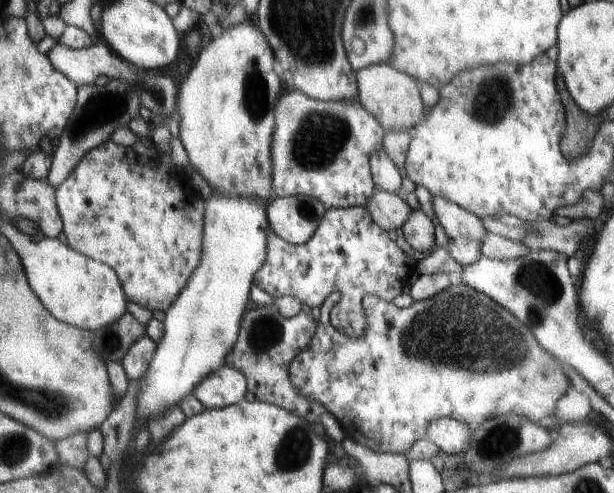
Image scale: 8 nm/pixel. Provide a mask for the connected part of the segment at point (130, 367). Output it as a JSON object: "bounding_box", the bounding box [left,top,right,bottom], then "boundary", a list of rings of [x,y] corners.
{"bounding_box":[120,334,158,381],"boundary":[[[147,334],[140,337],[131,346],[129,352],[120,362],[129,381],[140,381],[145,376],[157,348],[158,345]]]}

